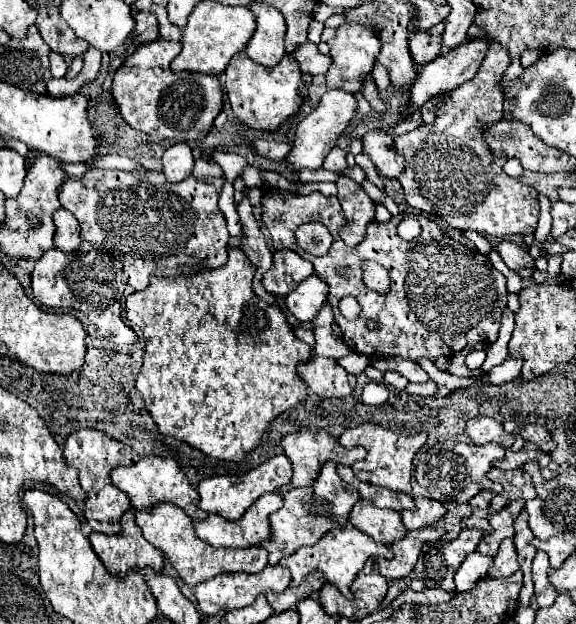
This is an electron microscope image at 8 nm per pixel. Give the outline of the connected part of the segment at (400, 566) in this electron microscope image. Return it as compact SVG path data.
M425 527L425 529L417 529L413 533L407 533L403 541L395 541L391 545L393 549L393 559L385 561L385 559L377 559L377 573L383 575L387 581L399 581L403 577L407 577L421 553L421 547L429 541L437 541L443 537L443 529L435 529L435 527Z

